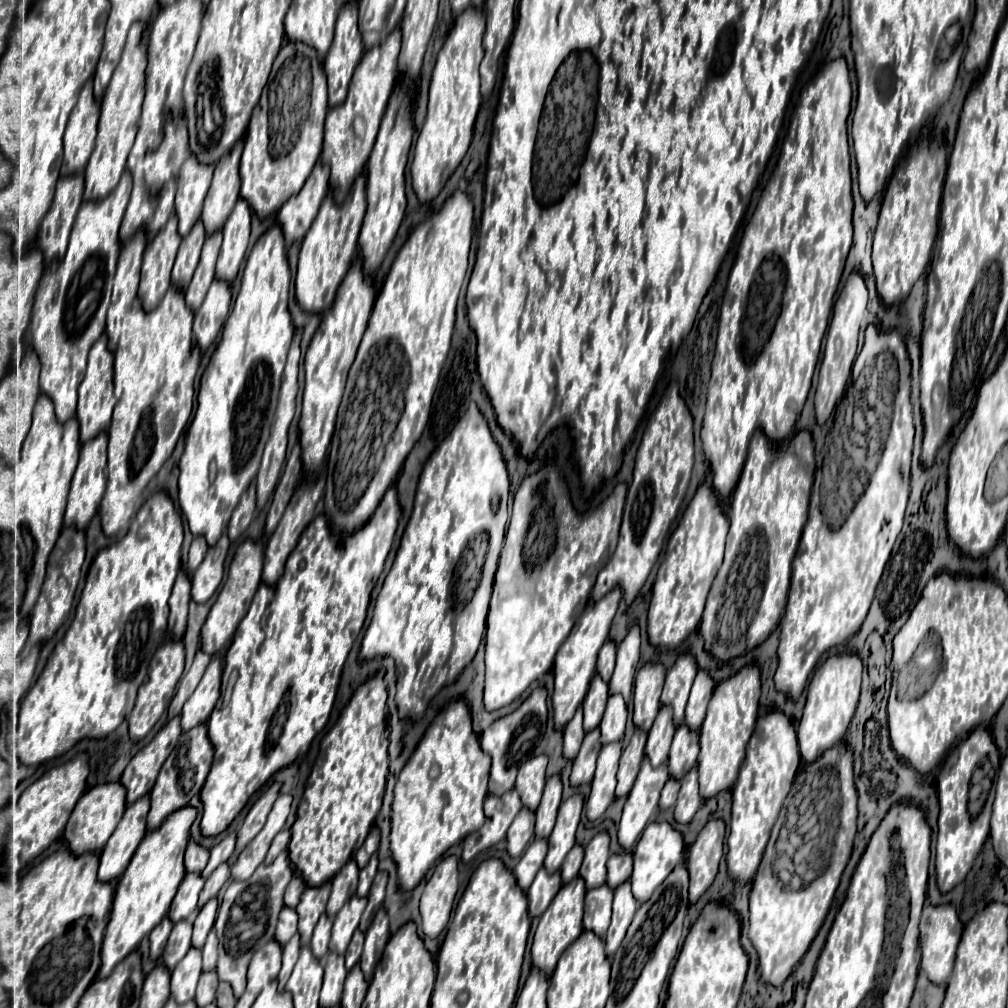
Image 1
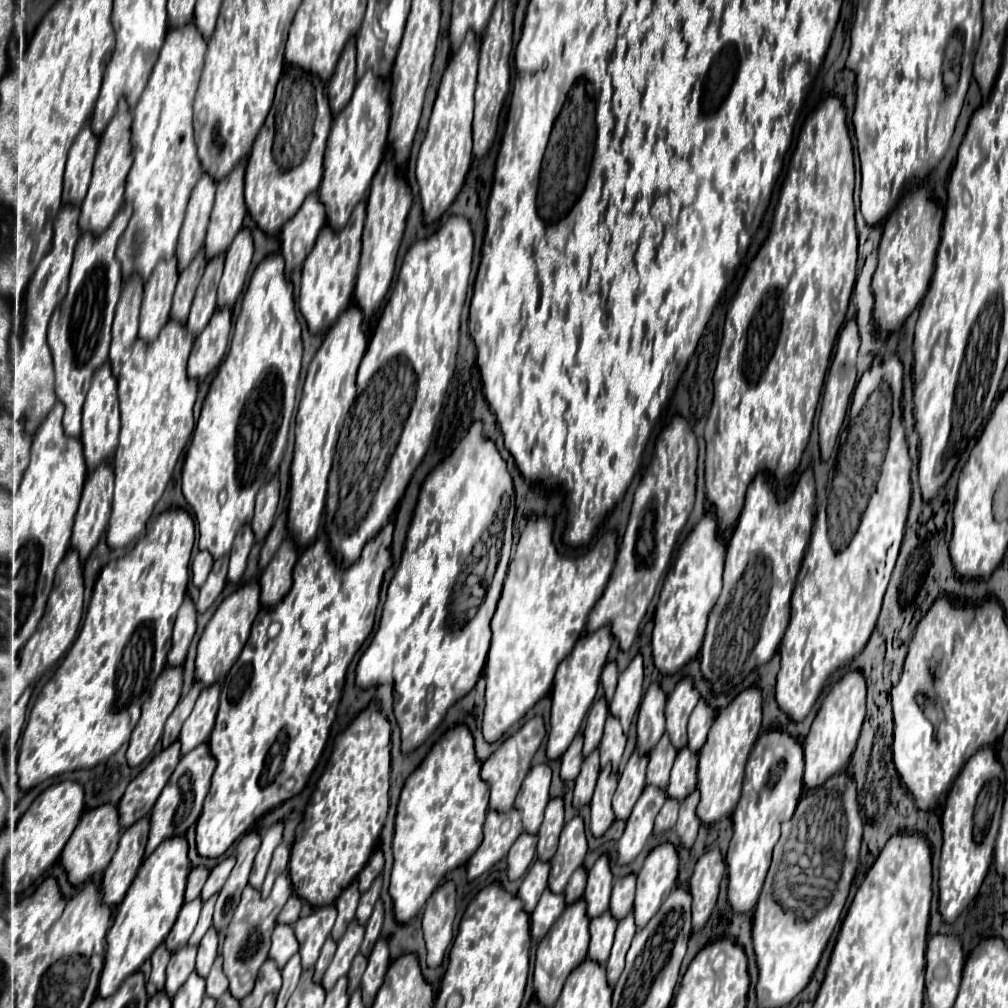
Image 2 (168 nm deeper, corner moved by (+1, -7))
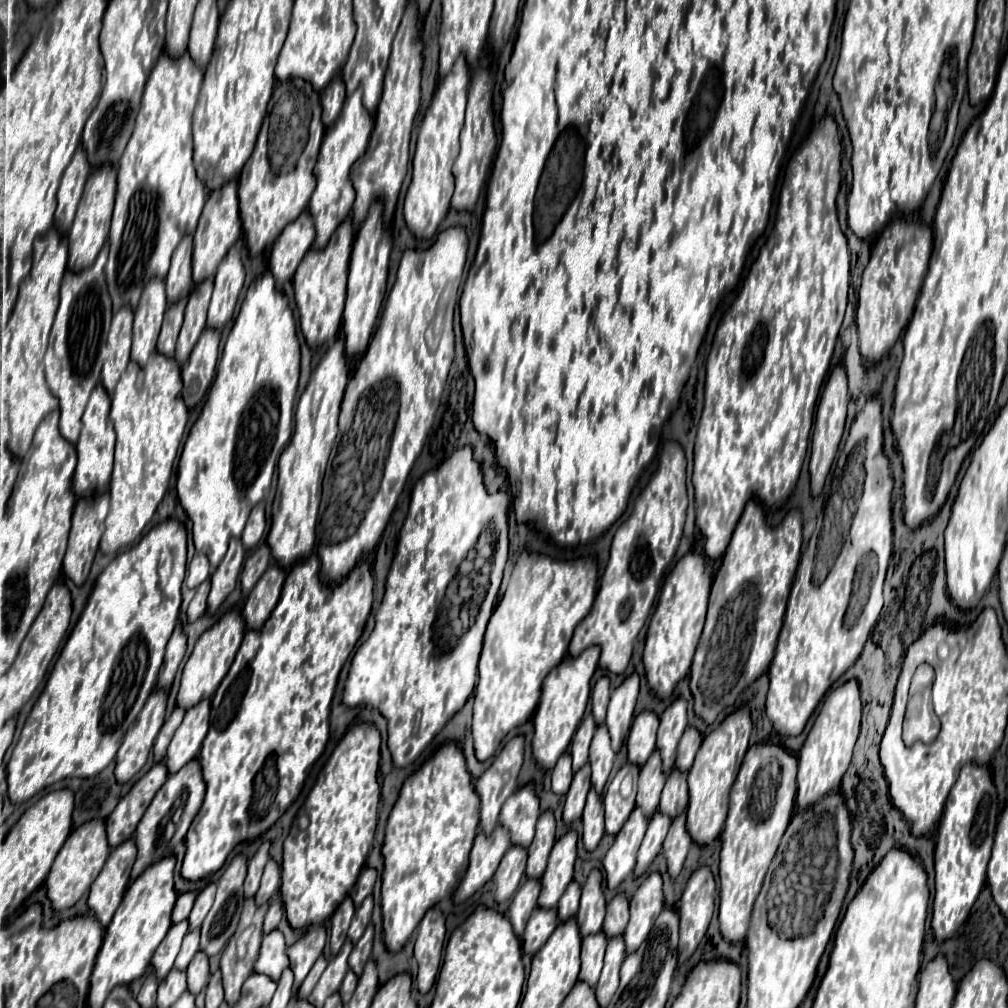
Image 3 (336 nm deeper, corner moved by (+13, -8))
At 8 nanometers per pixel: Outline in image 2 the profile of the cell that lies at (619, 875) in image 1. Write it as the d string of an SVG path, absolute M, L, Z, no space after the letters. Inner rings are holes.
M629 873L625 877L615 879L611 893L611 907L609 907L611 915L615 919L623 919L631 911L633 899L635 899L635 875Z

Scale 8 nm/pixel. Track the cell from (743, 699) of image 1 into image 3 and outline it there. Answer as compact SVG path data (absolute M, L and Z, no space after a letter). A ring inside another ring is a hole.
M743 706L737 712L729 714L709 736L703 738L695 764L689 770L689 810L687 810L687 832L699 846L711 844L721 836L729 810L729 792L739 774L743 756L749 748L749 736L751 736L751 716L749 708Z

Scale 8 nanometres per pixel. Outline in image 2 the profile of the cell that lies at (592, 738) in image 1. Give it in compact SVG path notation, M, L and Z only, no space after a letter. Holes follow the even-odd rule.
M595 749L589 757L585 757L581 773L575 779L575 791L573 791L573 807L575 809L579 809L579 807L583 807L583 805L587 805L591 801L599 769L601 769L599 767L599 751Z

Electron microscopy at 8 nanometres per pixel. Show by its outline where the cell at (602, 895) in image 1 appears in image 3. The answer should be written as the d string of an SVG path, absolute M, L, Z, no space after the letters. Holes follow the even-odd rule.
M603 932L595 936L585 936L583 946L581 946L581 974L579 980L595 988L599 982L599 972L603 968L603 956L607 948L607 936Z

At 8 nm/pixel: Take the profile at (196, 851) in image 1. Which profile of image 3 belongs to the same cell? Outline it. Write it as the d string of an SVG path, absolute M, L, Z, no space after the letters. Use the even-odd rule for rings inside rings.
M185 892L185 894L179 894L177 902L175 902L175 910L173 910L173 924L179 924L183 920L187 920L191 908L193 908L193 902L195 902L195 894L193 892Z

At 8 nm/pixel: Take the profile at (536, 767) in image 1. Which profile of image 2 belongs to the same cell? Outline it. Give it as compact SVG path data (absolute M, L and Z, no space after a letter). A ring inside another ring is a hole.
M549 765L531 767L515 799L515 809L519 809L527 833L539 831L539 825L543 821L543 809L549 801L549 781L551 781Z

